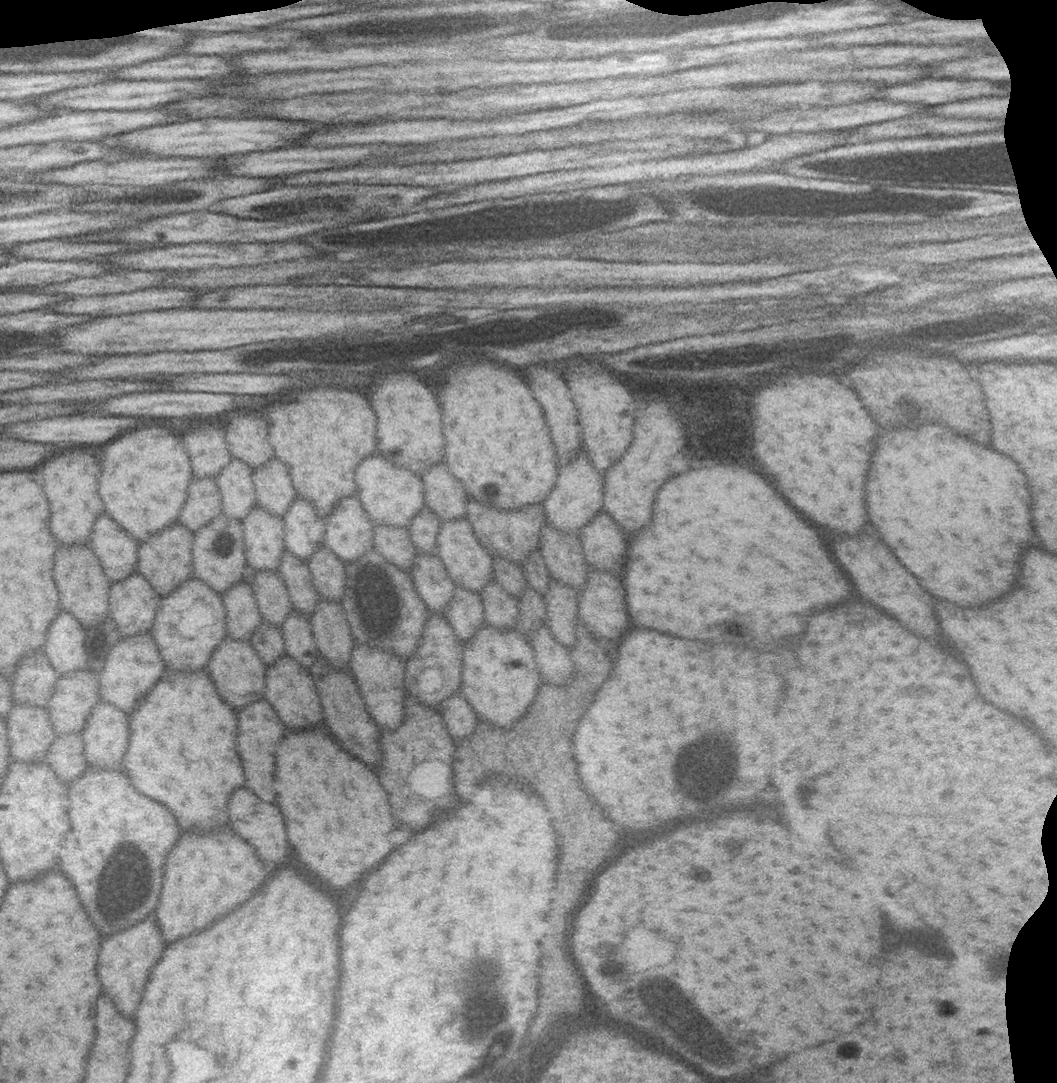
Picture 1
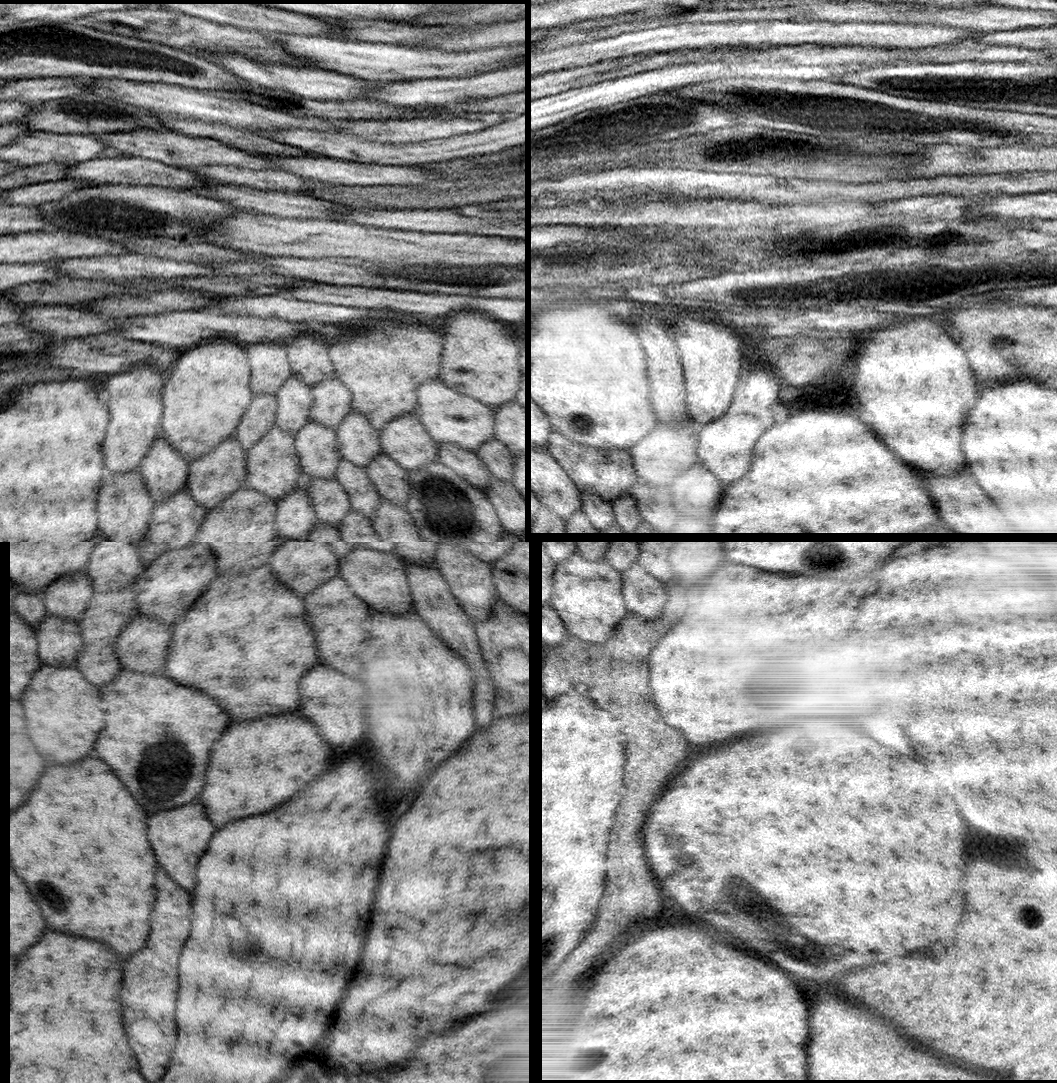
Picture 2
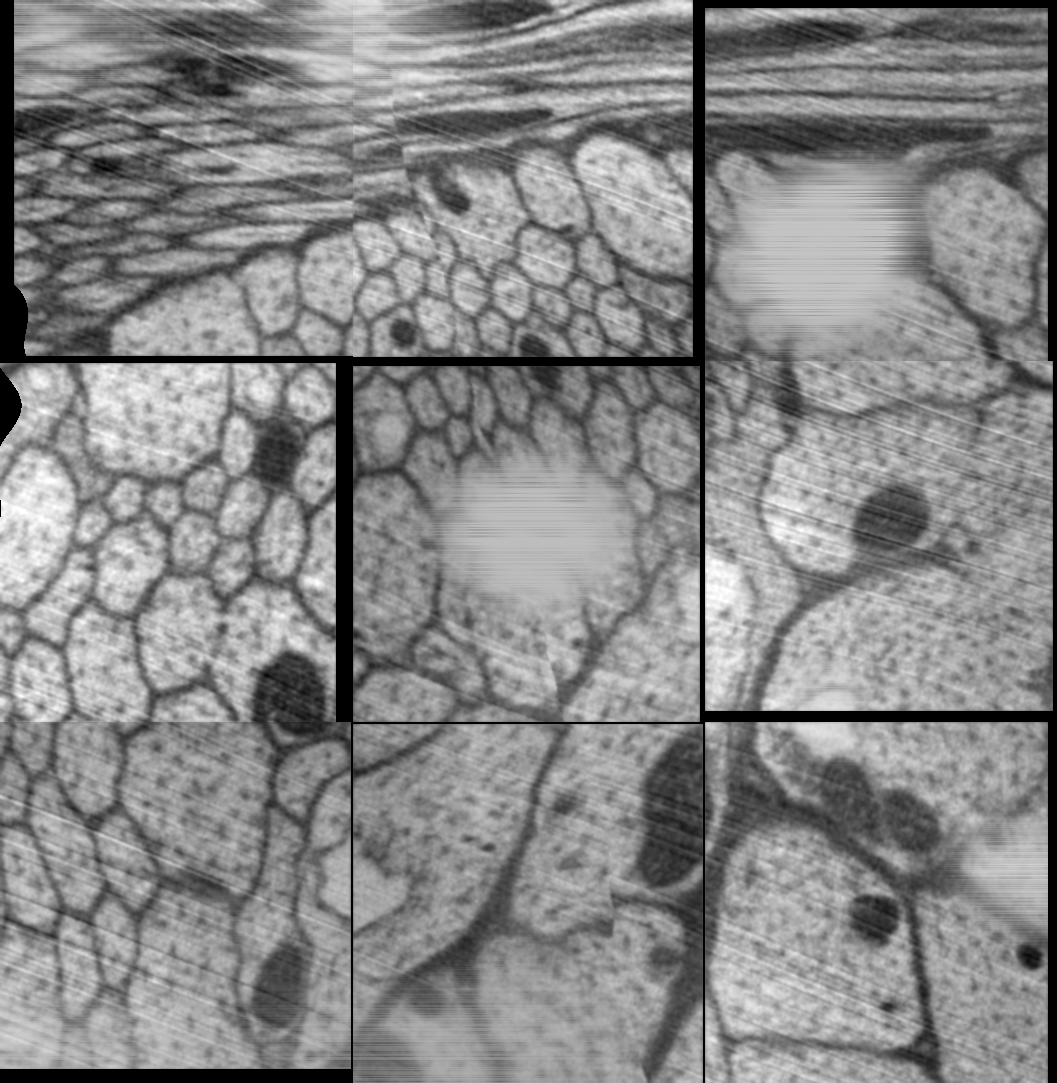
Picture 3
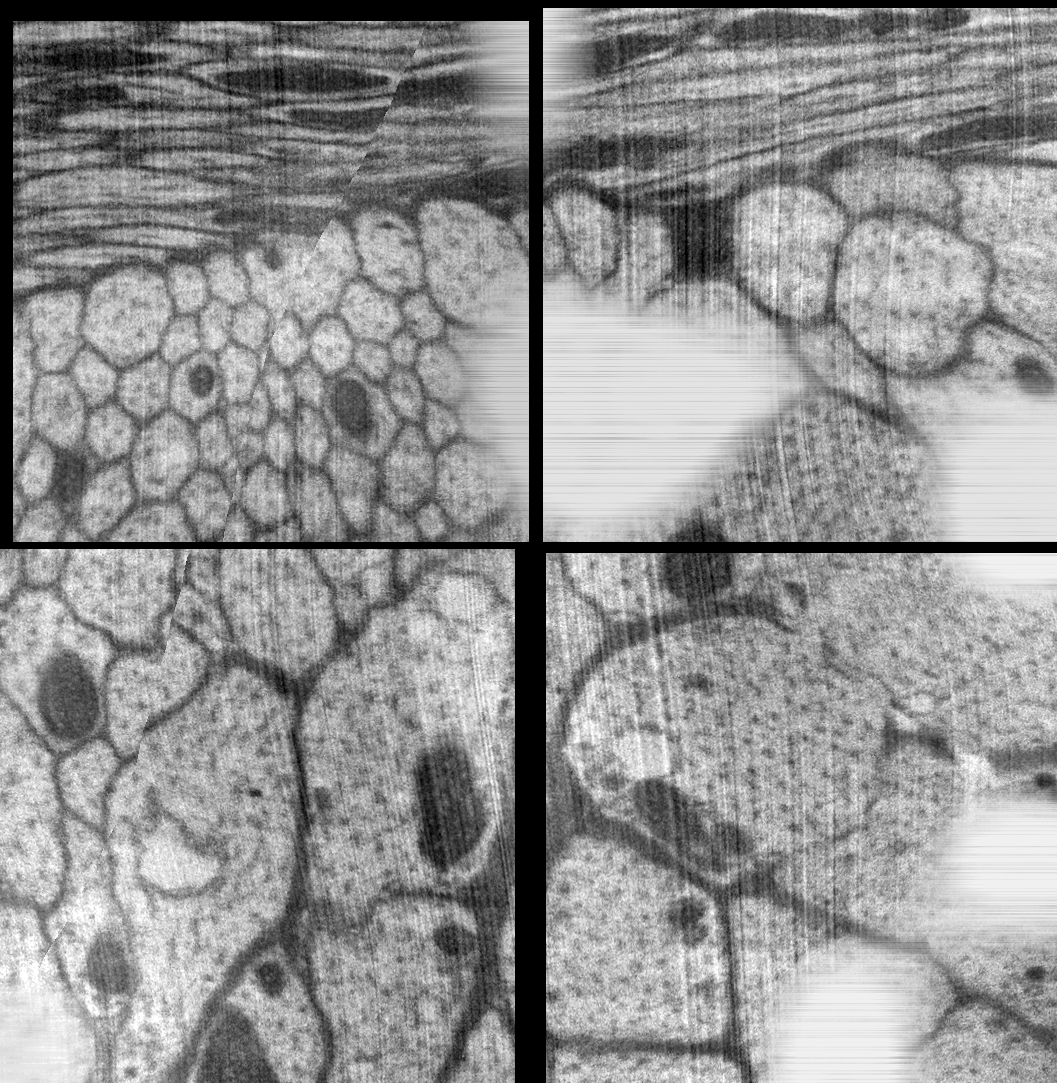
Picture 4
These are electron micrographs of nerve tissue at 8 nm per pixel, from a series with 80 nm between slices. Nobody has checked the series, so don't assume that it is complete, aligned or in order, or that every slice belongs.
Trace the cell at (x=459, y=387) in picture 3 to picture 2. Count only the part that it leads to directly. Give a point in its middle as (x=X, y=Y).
(x=332, y=503)

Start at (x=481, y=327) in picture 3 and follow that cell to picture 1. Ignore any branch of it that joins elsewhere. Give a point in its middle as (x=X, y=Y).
(x=329, y=573)

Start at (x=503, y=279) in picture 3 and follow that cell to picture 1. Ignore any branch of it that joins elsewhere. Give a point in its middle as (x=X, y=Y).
(x=349, y=533)

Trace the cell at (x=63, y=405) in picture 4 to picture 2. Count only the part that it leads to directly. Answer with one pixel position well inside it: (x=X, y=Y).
(x=126, y=511)

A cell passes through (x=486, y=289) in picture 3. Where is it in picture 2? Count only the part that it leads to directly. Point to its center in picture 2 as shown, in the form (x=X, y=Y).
(x=358, y=439)

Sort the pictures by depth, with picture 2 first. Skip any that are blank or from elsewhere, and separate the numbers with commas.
2, 1, 4, 3

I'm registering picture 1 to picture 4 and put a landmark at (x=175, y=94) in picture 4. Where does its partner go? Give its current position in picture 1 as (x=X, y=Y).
(x=189, y=232)

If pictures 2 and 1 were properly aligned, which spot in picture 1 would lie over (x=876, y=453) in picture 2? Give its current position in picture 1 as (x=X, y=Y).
(x=784, y=520)

